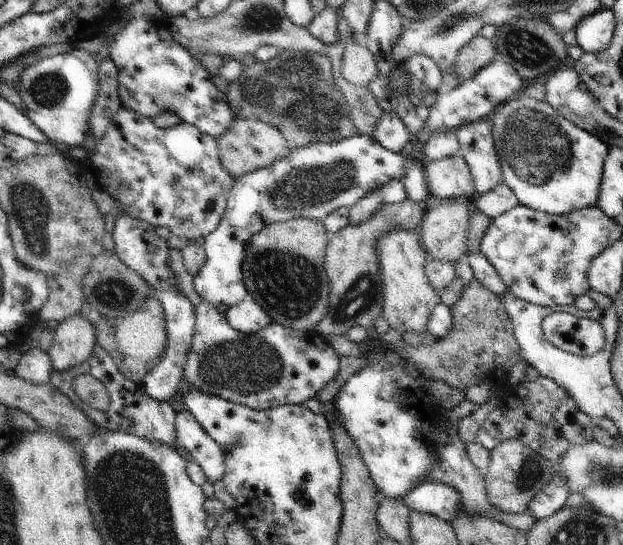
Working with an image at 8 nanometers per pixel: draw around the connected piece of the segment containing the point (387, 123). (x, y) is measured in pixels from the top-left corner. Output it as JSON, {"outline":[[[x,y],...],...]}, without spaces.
{"outline":[[[384,112],[379,119],[373,136],[381,146],[396,153],[403,152],[403,148],[410,142],[405,122],[397,118],[397,114],[387,114],[387,112]]]}

